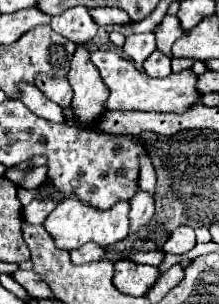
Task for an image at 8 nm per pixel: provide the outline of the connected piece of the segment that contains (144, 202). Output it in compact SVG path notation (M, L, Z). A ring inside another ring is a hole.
M139 191L135 195L135 201L131 201L131 213L135 219L129 219L129 231L137 233L141 227L151 223L151 217L155 213L155 205L153 205L153 197L145 191Z

